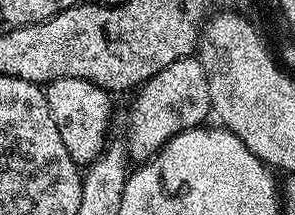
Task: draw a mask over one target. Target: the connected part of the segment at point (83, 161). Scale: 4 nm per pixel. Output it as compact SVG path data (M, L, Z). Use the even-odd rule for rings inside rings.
M58 78L46 83L45 93L49 112L53 112L53 121L57 123L57 132L65 144L69 156L81 168L90 166L93 160L103 151L109 141L107 129L111 126L111 98L108 91L97 84L80 78Z

